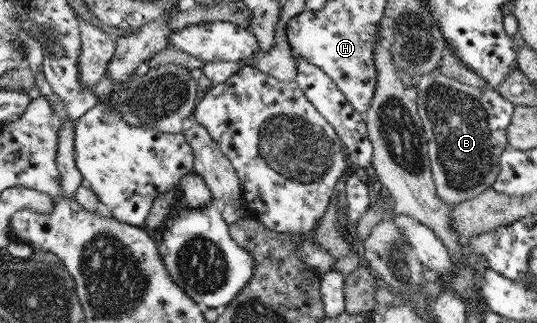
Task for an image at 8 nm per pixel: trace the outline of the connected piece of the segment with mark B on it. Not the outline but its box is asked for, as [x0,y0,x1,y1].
[412,73,514,206]

